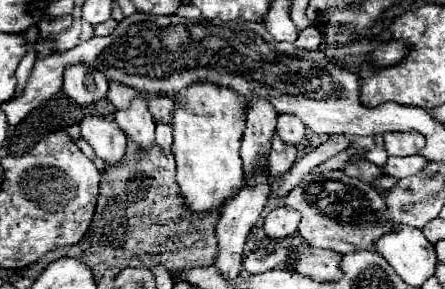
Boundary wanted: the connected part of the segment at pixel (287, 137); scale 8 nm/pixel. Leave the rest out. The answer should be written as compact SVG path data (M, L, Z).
M278 116L278 136L288 144L298 144L304 138L304 124L298 116Z

